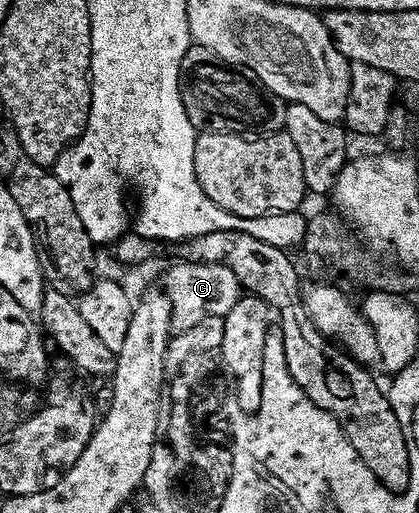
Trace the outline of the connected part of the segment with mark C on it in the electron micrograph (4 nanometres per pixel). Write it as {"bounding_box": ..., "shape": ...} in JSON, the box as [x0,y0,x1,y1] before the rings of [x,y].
{"bounding_box":[163,263,243,332],"shape":[[[176,263],[166,270],[163,285],[163,291],[169,297],[171,306],[169,323],[173,332],[187,330],[195,326],[195,322],[203,322],[203,318],[208,316],[225,317],[243,295],[239,278],[226,264]]]}

